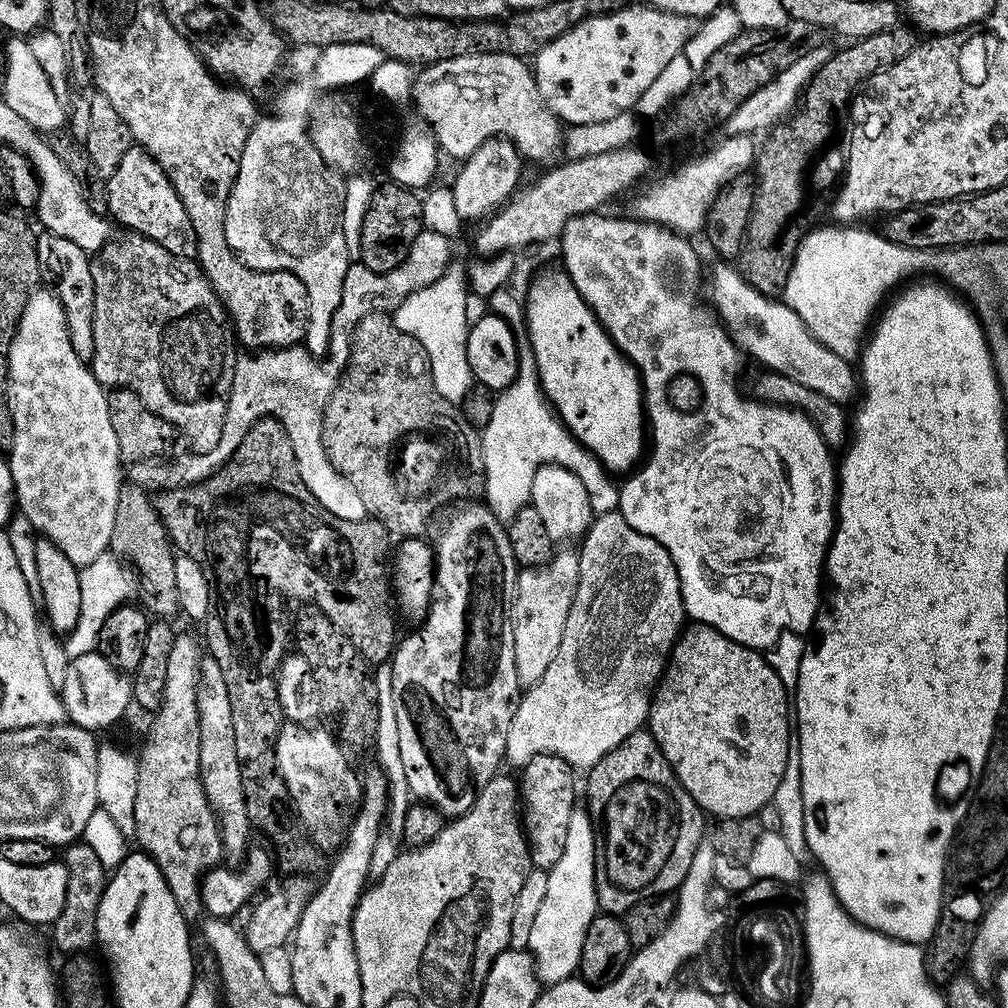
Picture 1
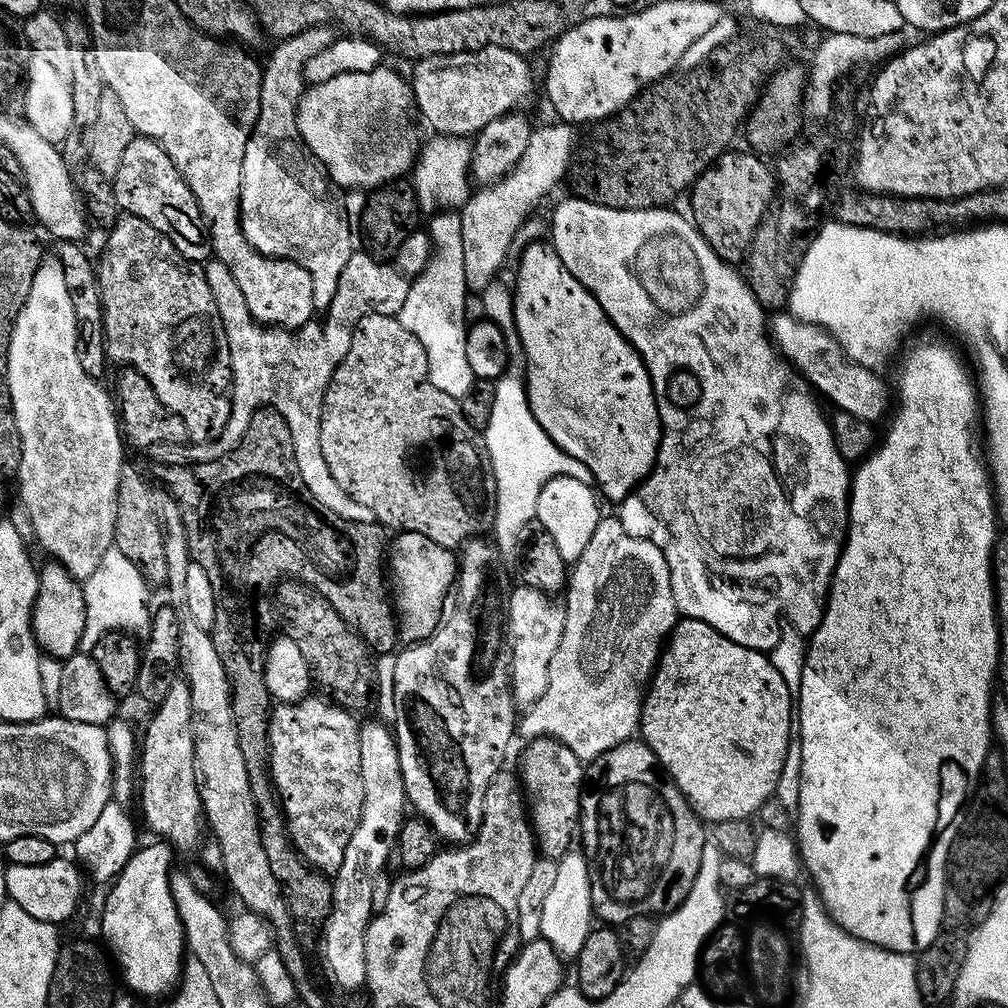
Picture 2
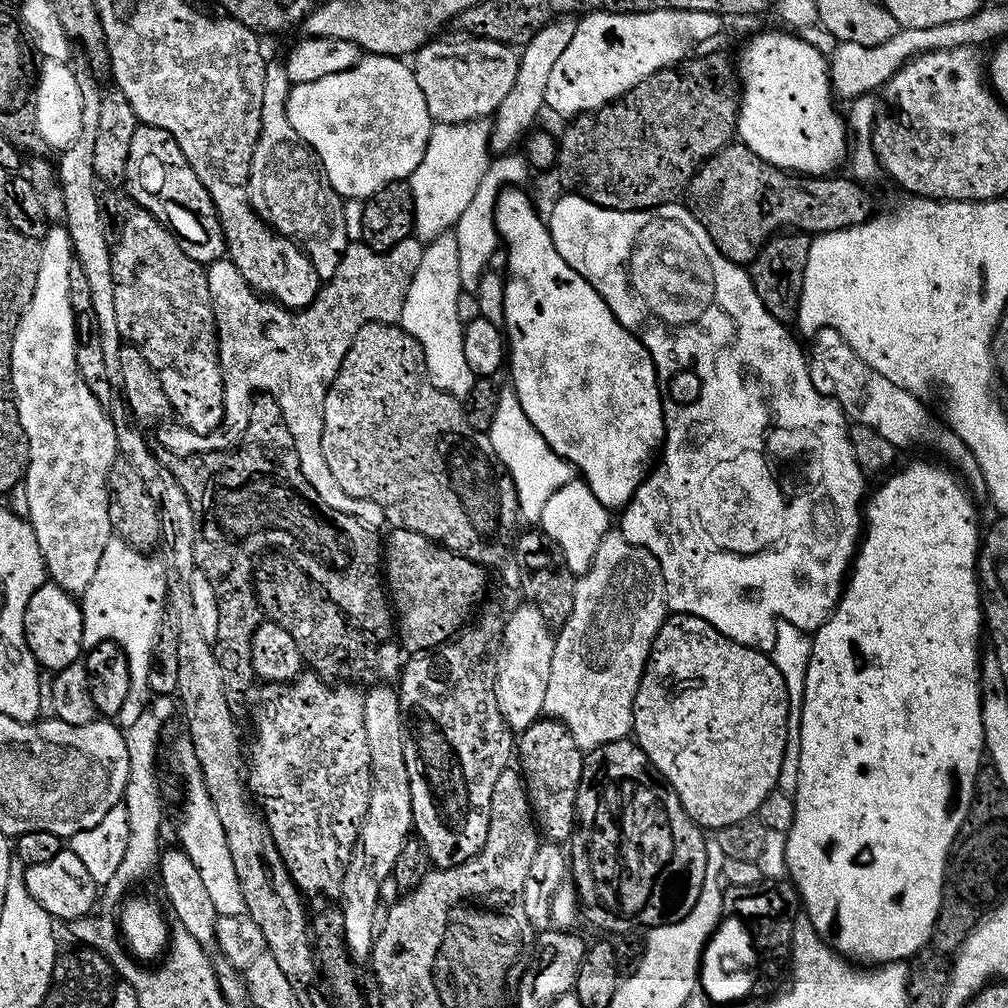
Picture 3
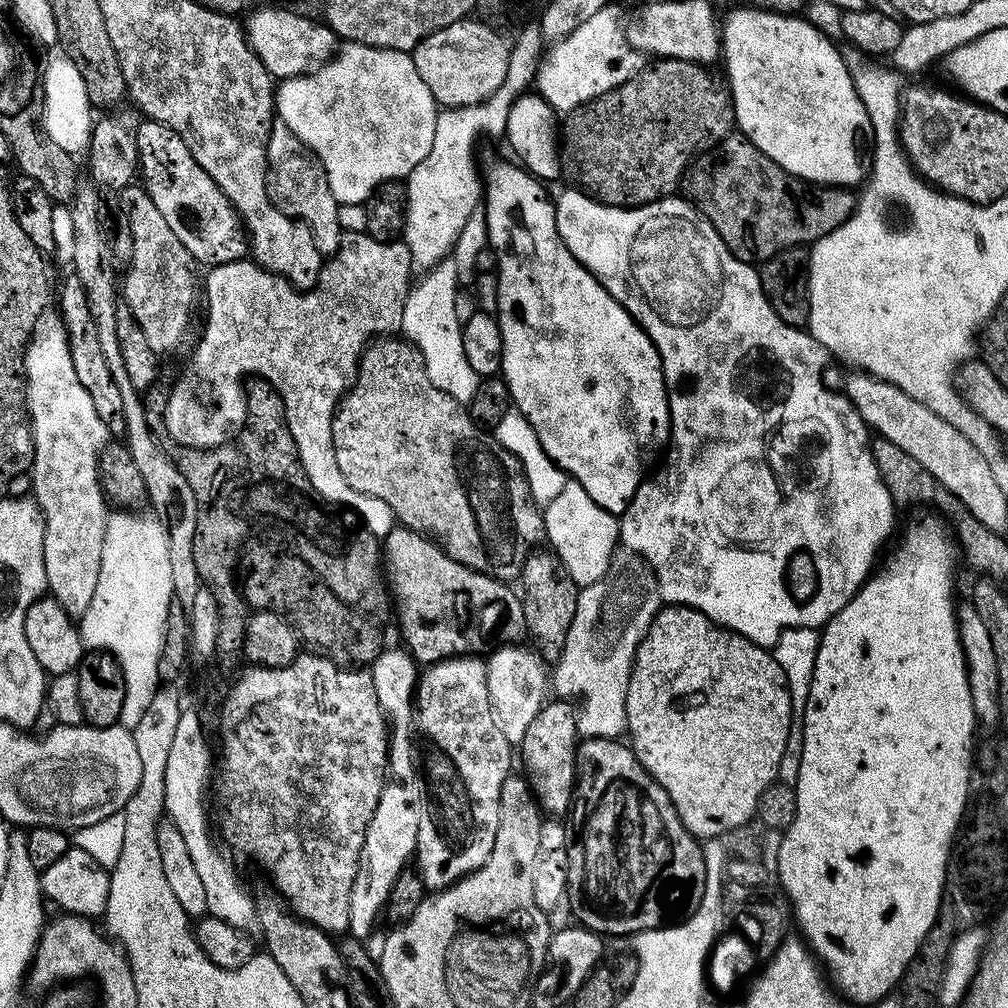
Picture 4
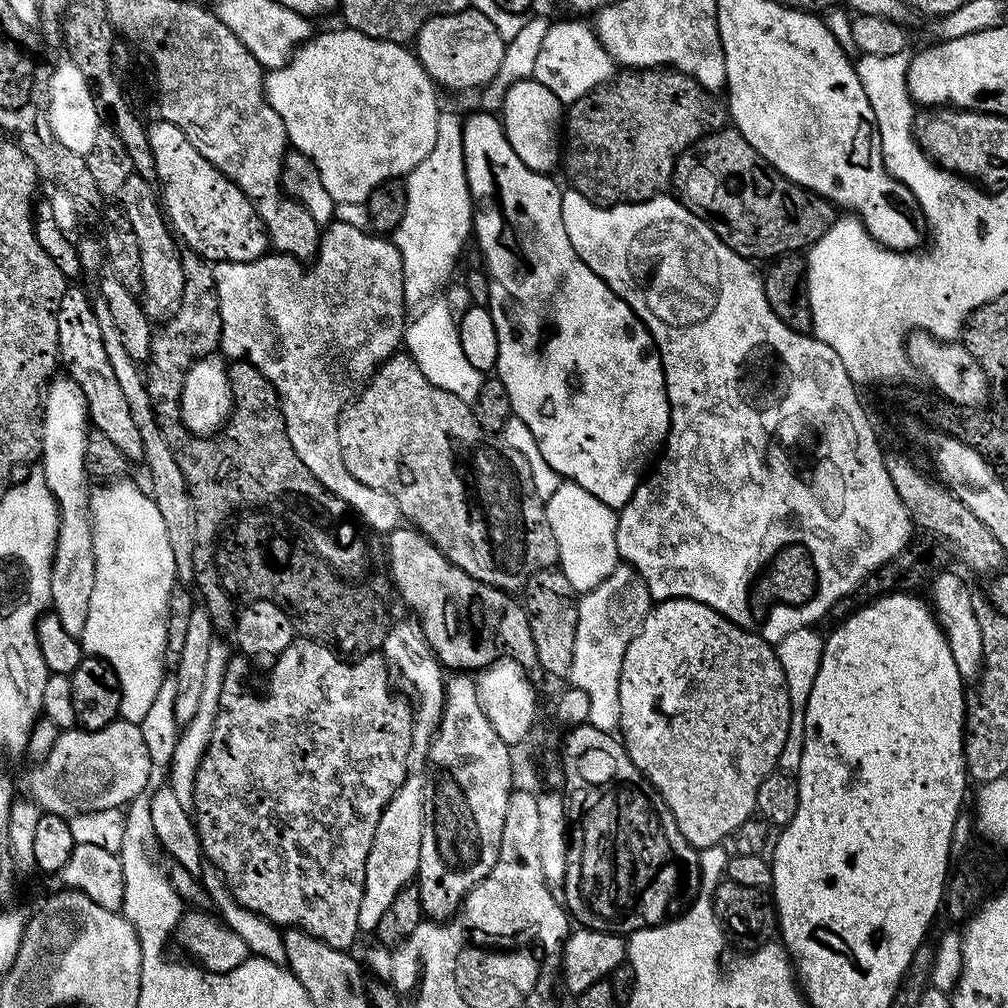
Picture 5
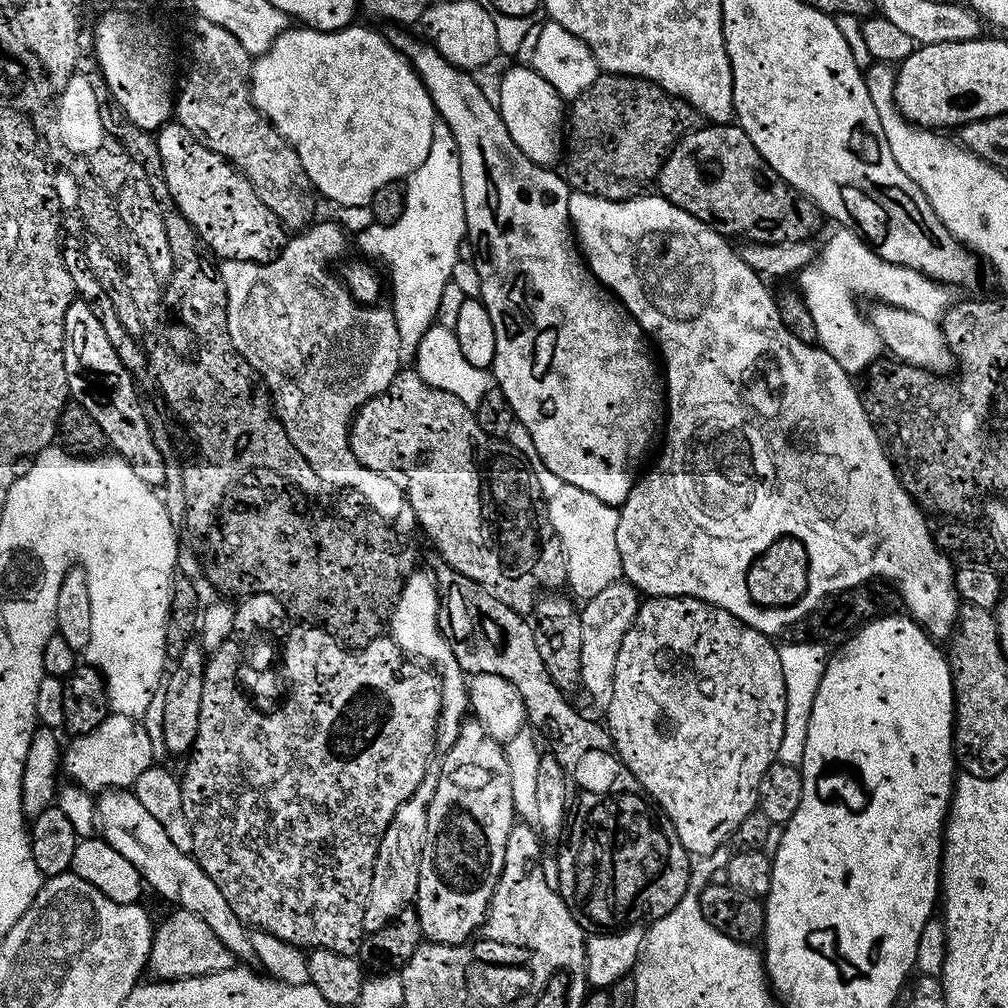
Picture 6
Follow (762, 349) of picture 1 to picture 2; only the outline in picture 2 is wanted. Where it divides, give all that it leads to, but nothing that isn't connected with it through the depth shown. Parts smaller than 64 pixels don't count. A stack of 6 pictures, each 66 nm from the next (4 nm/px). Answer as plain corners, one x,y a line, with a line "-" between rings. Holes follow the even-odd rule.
791,314
773,316
776,317
773,320
771,317
770,335
780,355
825,401
828,399
830,403
836,404
832,406
841,412
854,414
854,418
862,418
869,422
885,419
884,411
887,408
889,411
890,408
890,388
889,385
888,388
884,385
879,371
852,359
827,328
818,327
817,324
808,324
805,320
797,320

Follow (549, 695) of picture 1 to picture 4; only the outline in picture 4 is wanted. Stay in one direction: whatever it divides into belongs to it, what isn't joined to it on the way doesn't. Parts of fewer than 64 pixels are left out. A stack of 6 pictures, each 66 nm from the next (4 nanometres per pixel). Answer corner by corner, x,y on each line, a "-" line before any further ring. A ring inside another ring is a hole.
623,546
617,547
608,560
608,569
598,582
583,585
576,597
574,622
566,634
566,646
559,660
555,661
556,673
551,673
550,688
562,700
578,702
577,730
584,738
600,736
603,740
619,737
627,729
626,690
630,686
630,674
634,658
650,622
660,611
662,601
658,582
652,567
641,556

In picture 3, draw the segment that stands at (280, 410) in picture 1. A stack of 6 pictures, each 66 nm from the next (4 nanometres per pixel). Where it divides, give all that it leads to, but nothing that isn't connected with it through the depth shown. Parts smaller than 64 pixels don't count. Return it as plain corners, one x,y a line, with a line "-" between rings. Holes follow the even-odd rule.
415,235
398,242
398,246
388,249
387,252
376,252
363,242
349,243
332,277
321,283
320,292
314,298
314,302
299,310
283,308
274,300
261,298
252,291
252,287
248,285
246,278
242,278
242,274
233,266
231,259
216,260
213,264
207,265
210,302
216,319
216,345
220,351
220,369
224,375
224,417
220,427
206,433
192,432
183,424
173,422
161,438
161,446
166,451
173,452
171,455
176,458
191,456
194,452
220,452
224,448
230,448
246,430
254,393
273,396
282,406
286,426
290,426
302,474
306,474
306,482
310,482
314,490
318,490
318,498
322,498
326,506
334,506
334,510
353,516
355,520
361,520
366,527
384,528
386,521
382,506
369,500
350,498
350,494
346,494
346,490
342,490
342,486
334,482
334,474
330,474
330,466
326,466
326,457
322,454
324,399
328,387
332,385
342,366
342,358
346,358
346,350
350,350
350,342
354,342
354,334
358,334
358,330
362,330
362,326
367,324
395,324
399,321
408,284
418,270
424,247
425,245

